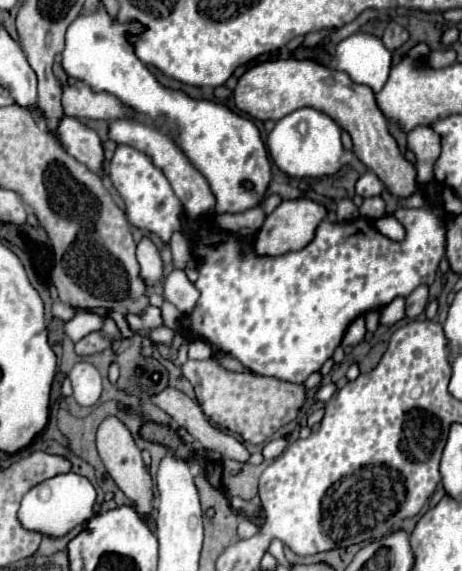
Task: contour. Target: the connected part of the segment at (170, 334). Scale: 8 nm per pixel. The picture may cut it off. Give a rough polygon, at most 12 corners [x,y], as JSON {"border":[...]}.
{"border":[[160,326],[151,331],[155,346],[170,346],[176,329]]}

